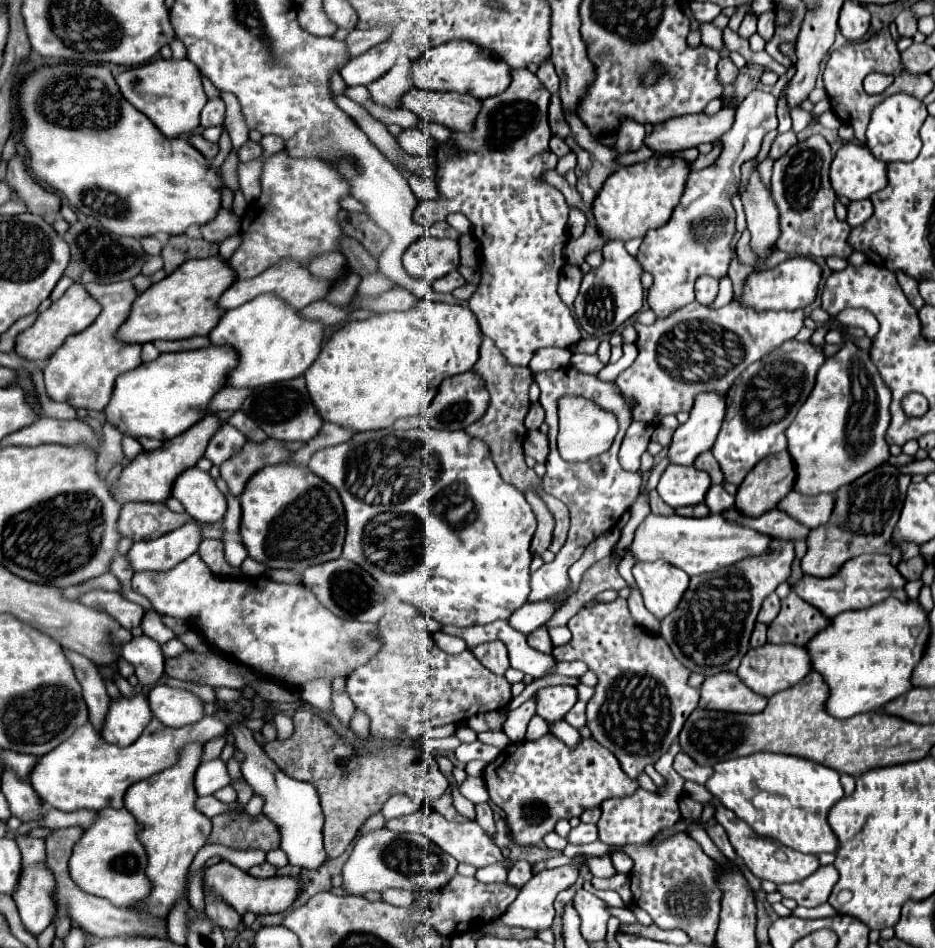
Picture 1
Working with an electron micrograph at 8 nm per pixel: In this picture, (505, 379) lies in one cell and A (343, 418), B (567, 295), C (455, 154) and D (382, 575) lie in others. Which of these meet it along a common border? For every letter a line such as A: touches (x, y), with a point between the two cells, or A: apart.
A: touches (478, 353)
B: apart
C: touches (503, 354)
D: touches (494, 462)

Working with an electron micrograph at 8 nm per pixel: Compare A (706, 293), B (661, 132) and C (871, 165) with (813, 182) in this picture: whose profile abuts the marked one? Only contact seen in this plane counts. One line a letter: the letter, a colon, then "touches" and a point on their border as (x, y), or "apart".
A: apart
B: apart
C: touches (829, 176)

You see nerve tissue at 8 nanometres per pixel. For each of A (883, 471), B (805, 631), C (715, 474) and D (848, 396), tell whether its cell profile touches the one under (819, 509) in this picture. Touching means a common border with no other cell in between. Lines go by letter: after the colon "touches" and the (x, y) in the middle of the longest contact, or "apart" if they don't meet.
A: touches (829, 515)
B: apart
C: apart
D: touches (811, 494)

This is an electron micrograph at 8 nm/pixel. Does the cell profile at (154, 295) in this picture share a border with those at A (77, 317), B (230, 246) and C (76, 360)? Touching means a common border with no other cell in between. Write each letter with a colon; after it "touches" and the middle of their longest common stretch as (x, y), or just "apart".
A: apart
B: touches (222, 258)
C: touches (123, 323)

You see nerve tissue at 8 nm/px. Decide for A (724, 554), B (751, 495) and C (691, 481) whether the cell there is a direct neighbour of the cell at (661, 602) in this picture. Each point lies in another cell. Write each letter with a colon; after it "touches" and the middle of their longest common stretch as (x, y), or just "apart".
A: touches (666, 562)
B: apart
C: apart

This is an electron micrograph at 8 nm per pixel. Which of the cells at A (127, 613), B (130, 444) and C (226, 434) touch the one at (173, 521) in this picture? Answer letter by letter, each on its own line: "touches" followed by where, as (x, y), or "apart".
A: apart
B: apart
C: apart

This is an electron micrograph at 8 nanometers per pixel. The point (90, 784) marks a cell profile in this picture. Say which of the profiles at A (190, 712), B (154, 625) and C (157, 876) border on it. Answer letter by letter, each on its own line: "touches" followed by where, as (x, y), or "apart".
A: touches (180, 726)
B: apart
C: touches (159, 772)

